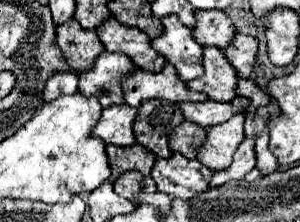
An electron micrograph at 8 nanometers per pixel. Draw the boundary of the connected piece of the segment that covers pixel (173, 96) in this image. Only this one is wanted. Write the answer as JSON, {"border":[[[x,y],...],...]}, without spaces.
{"border":[[[167,64],[157,74],[137,70],[135,74],[123,78],[123,90],[125,90],[125,102],[129,106],[139,106],[141,100],[149,100],[149,98],[163,98],[169,102],[209,100],[207,94],[189,90],[187,84],[179,78],[175,66],[171,66],[171,64]]]}

